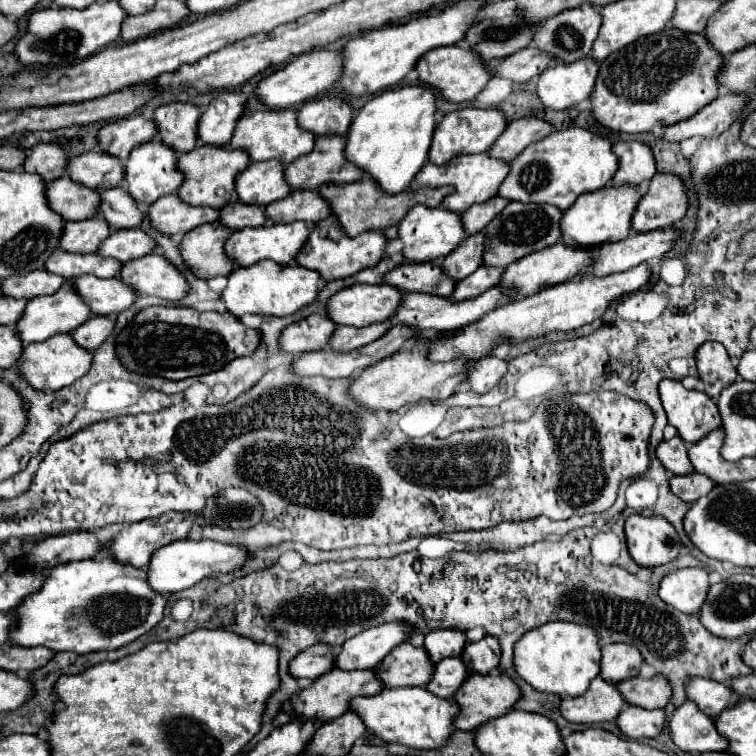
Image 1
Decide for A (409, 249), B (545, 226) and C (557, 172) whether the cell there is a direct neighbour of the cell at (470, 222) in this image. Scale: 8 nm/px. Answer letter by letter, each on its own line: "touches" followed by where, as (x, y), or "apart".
A: touches (462, 225)
B: touches (495, 216)
C: touches (503, 198)

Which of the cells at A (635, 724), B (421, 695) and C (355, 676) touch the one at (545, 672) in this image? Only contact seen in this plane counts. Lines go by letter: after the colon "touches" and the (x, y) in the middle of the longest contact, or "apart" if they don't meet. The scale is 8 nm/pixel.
A: apart
B: apart
C: apart

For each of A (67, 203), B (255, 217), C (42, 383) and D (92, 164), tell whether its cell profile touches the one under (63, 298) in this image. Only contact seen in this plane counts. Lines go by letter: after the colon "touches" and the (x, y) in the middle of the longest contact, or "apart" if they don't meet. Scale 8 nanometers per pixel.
A: apart
B: apart
C: touches (47, 338)
D: apart

